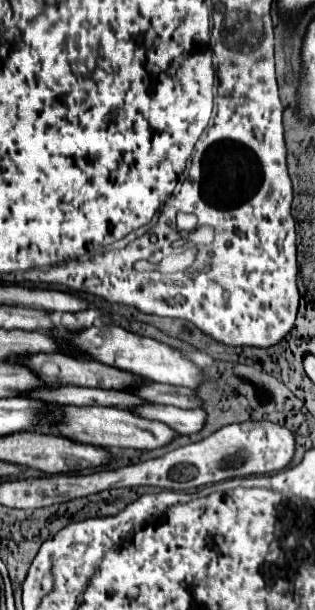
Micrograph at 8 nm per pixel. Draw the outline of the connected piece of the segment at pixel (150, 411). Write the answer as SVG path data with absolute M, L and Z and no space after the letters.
M147 404L147 406L135 408L133 412L143 418L149 418L149 420L161 420L161 422L169 424L173 430L177 430L179 434L195 434L205 426L205 420L207 420L205 410L201 410L201 408L183 410L183 408L175 408L175 406Z

